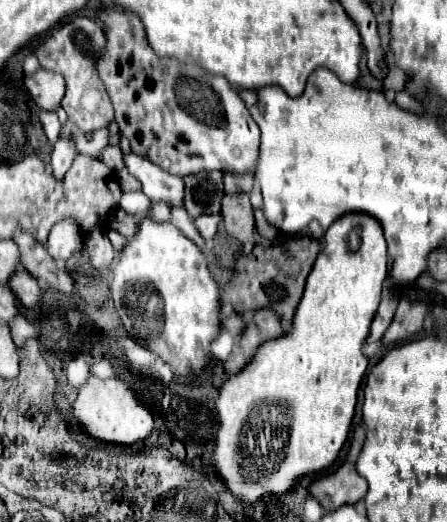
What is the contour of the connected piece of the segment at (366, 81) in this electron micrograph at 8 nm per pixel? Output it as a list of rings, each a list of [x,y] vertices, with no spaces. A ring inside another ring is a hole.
[[[362,45],[362,54],[361,59],[359,63],[359,67],[361,69],[361,75],[359,77],[359,81],[357,84],[360,87],[366,88],[366,89],[372,89],[376,91],[383,91],[383,83],[382,81],[379,81],[376,77],[373,77],[371,75],[371,72],[369,71],[367,67],[367,51],[365,47]]]

